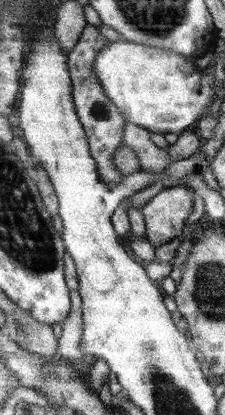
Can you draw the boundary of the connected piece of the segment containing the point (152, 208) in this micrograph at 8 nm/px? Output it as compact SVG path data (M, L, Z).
M168 186L155 193L140 209L145 223L145 237L150 245L156 247L181 235L184 220L193 211L192 191L184 186Z

